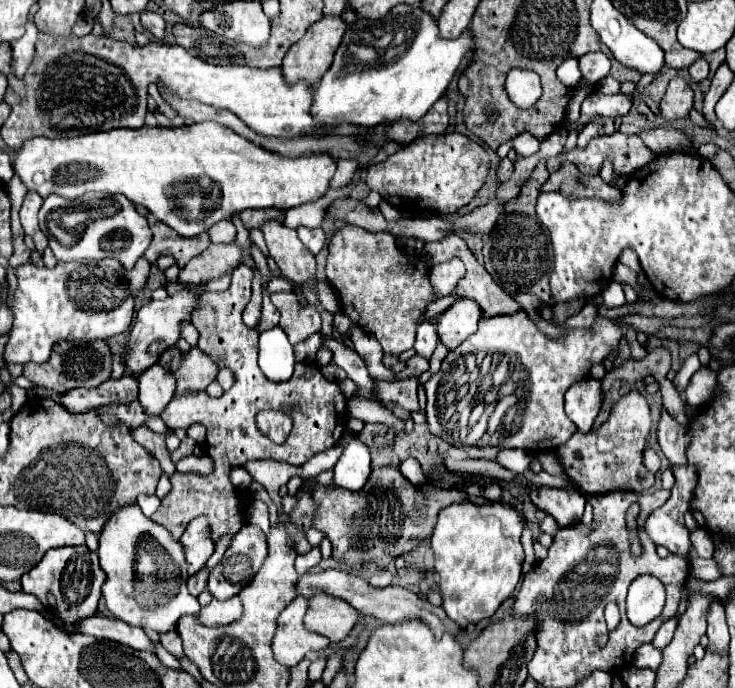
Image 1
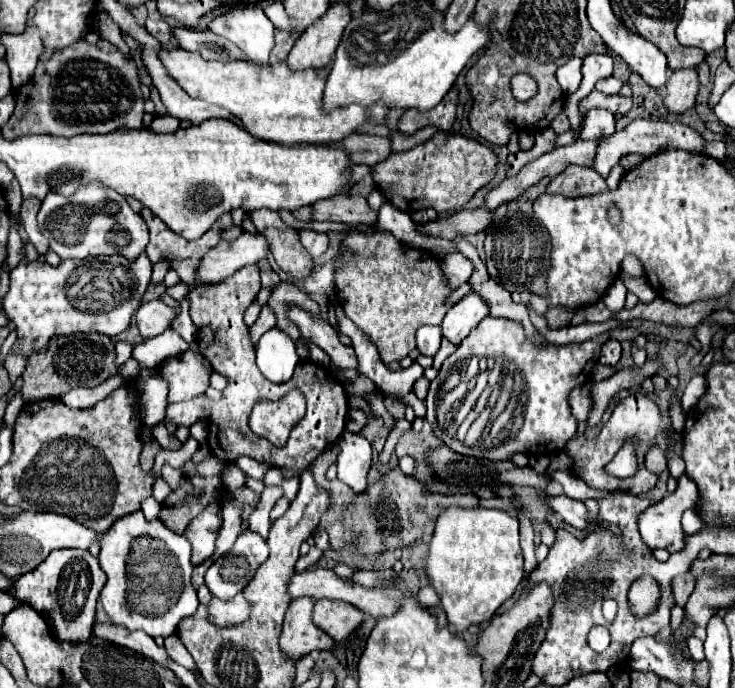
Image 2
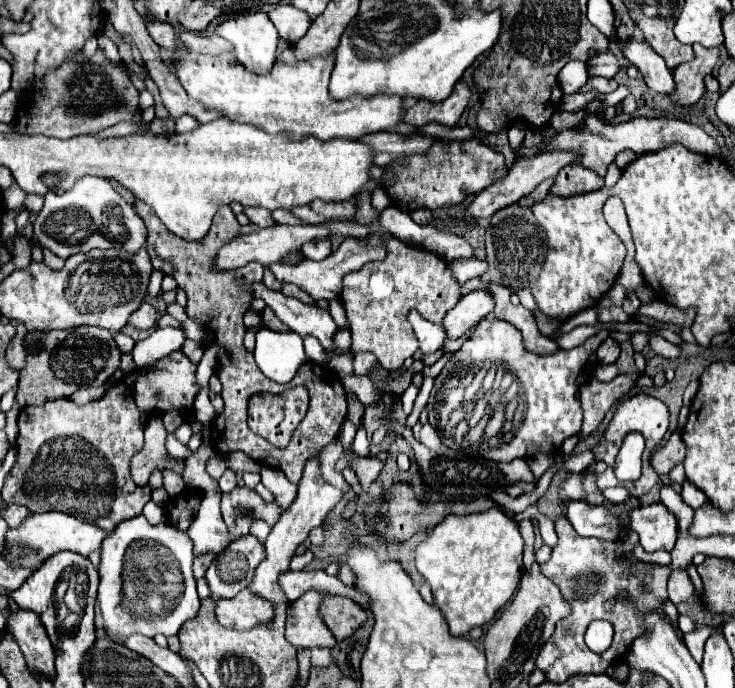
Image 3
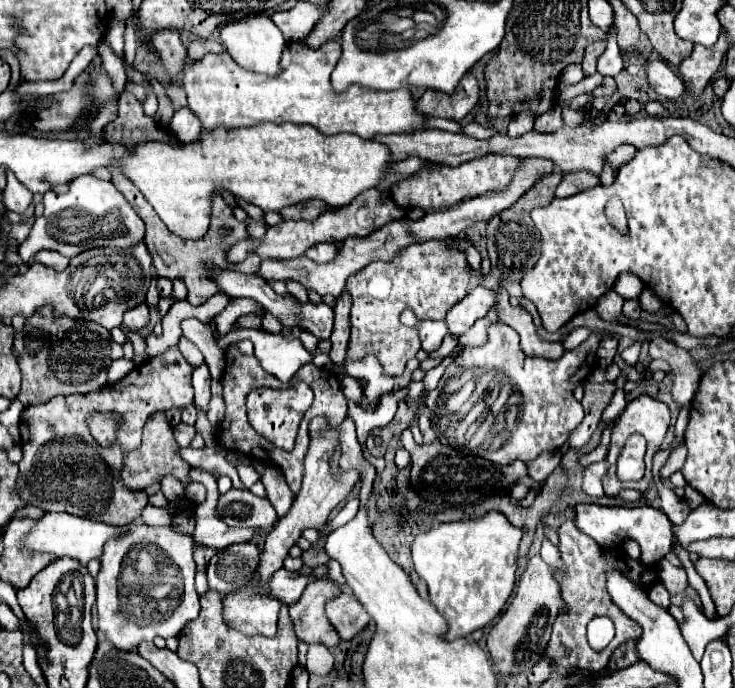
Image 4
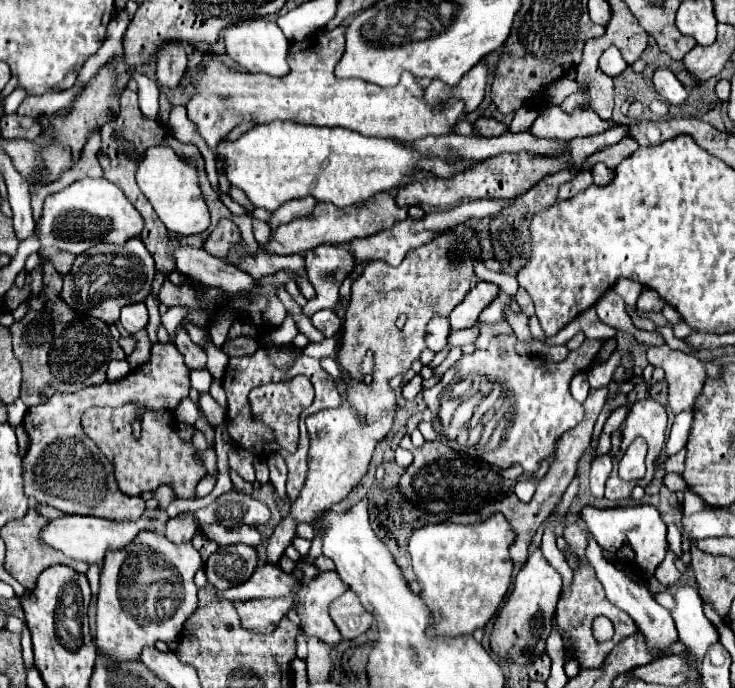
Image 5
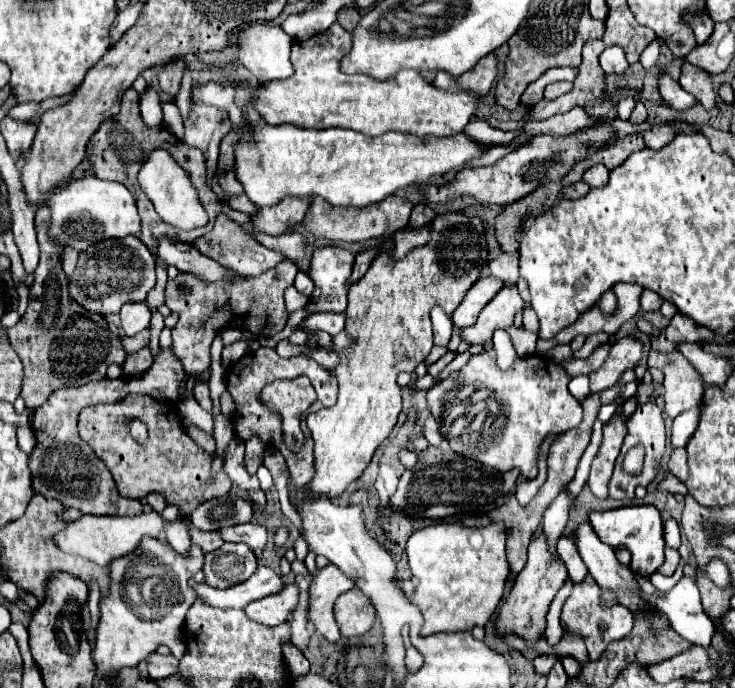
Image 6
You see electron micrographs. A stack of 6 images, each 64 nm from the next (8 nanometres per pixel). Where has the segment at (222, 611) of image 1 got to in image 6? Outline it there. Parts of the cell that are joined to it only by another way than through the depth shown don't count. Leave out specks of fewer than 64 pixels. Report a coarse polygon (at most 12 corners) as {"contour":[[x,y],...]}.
{"contour":[[298,586],[248,604],[248,618],[266,626],[290,620]]}

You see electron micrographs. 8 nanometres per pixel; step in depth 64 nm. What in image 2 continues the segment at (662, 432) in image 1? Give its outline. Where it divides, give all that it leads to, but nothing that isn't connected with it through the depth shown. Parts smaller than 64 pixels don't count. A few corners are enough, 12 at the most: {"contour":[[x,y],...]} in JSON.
{"contour":[[670,454],[668,472],[672,478],[684,474],[684,460]]}

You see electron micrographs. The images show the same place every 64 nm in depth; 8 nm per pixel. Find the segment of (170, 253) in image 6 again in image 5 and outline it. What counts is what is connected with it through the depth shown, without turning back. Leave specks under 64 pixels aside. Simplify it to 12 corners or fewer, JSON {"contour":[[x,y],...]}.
{"contour":[[174,246],[180,274],[248,294],[250,274],[194,246]]}

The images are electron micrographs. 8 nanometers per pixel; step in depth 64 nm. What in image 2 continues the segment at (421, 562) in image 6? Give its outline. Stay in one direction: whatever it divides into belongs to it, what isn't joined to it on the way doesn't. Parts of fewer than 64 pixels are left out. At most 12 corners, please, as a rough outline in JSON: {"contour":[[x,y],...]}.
{"contour":[[446,508],[424,572],[456,634],[524,578],[518,520]]}

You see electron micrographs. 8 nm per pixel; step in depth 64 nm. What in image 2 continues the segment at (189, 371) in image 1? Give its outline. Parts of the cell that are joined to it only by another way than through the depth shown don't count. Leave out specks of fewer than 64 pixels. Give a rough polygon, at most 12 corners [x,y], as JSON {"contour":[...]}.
{"contour":[[190,350],[166,358],[156,372],[168,404],[202,396],[210,374]]}

